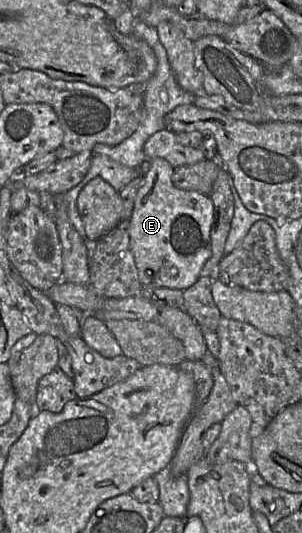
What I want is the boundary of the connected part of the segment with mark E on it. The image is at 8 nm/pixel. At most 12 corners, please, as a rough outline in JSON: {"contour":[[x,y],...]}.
{"contour":[[151,159],[129,219],[143,286],[184,291],[211,256],[208,195]]}

